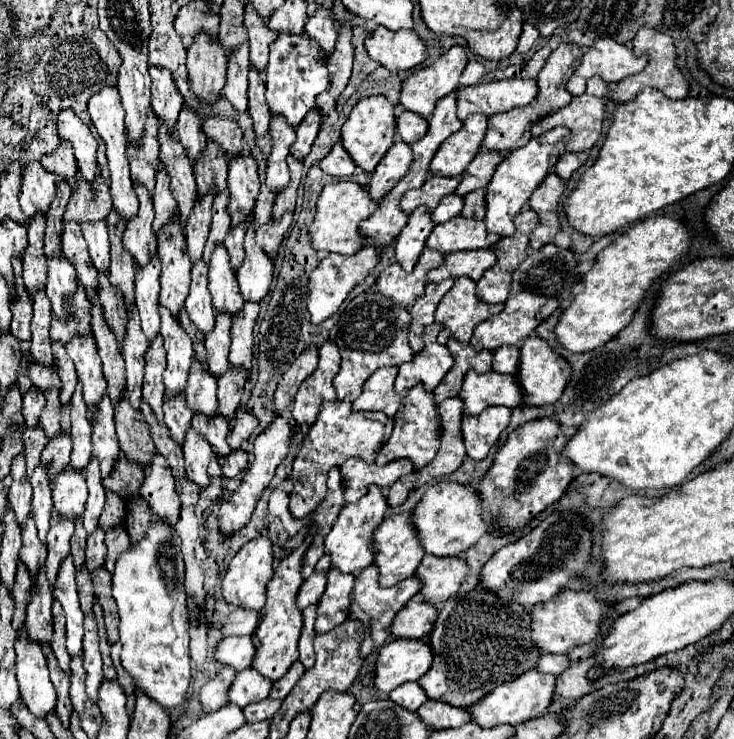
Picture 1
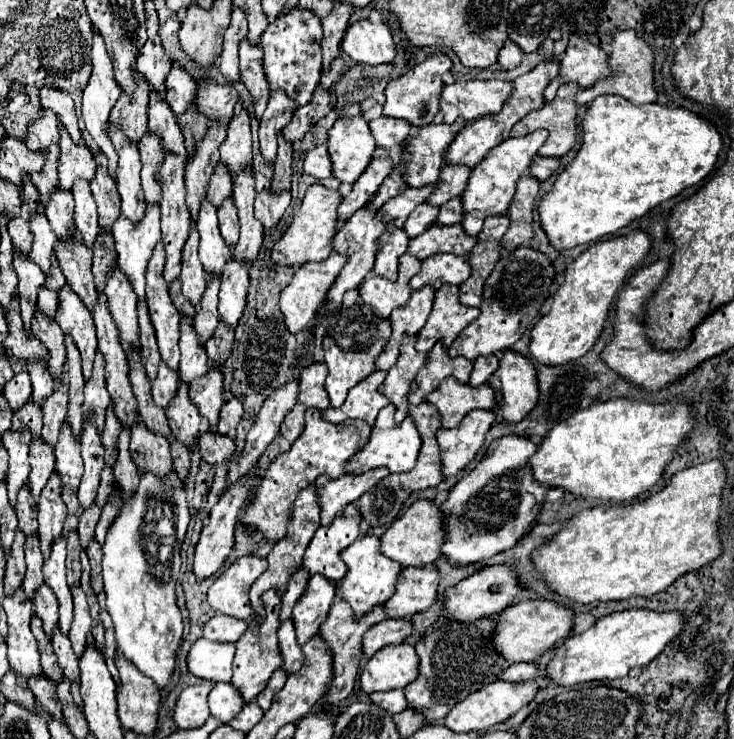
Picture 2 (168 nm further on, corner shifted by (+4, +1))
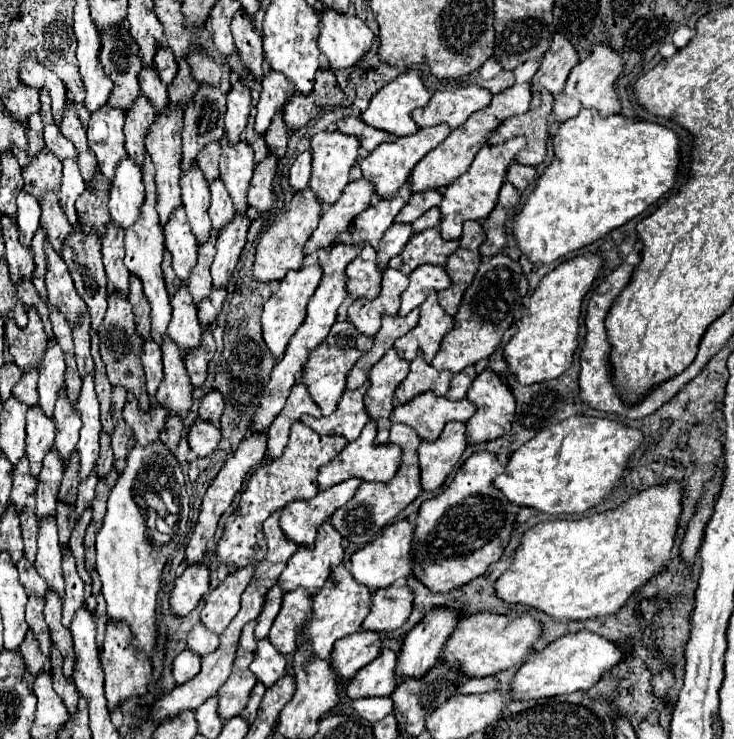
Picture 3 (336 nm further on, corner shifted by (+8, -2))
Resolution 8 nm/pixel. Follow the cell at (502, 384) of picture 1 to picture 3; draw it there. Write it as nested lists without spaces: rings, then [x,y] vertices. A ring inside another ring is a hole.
[[[422,393],[408,405],[400,405],[390,413],[392,423],[410,425],[422,441],[434,441],[448,421],[466,423],[474,415],[470,401],[448,401],[434,393]]]

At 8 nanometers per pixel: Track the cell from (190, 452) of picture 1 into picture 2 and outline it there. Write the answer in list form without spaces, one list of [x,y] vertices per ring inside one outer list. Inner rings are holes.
[[[180,384],[176,398],[166,408],[166,416],[172,428],[172,434],[178,442],[182,442],[188,450],[196,446],[198,432],[200,432],[200,414],[188,398],[188,386]]]

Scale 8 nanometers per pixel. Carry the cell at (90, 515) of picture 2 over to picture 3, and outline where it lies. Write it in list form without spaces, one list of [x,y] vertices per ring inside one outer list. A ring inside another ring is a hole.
[[[94,471],[94,473],[90,473],[90,477],[86,481],[82,481],[78,485],[78,497],[76,497],[76,511],[78,511],[78,515],[82,515],[82,511],[92,503],[96,483],[98,483],[98,473]]]

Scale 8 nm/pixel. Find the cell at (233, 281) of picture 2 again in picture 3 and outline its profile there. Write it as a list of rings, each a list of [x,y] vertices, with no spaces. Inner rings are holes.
[[[234,215],[234,221],[220,229],[220,237],[216,241],[216,257],[212,263],[212,281],[218,287],[226,287],[232,275],[232,269],[238,263],[240,251],[246,243],[246,233],[250,227],[250,217]]]

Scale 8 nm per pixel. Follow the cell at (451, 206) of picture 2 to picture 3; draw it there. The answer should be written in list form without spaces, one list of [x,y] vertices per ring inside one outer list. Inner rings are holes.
[[[428,209],[422,217],[418,217],[418,221],[412,223],[414,231],[424,231],[428,227],[436,227],[440,223],[440,211],[438,209]]]

